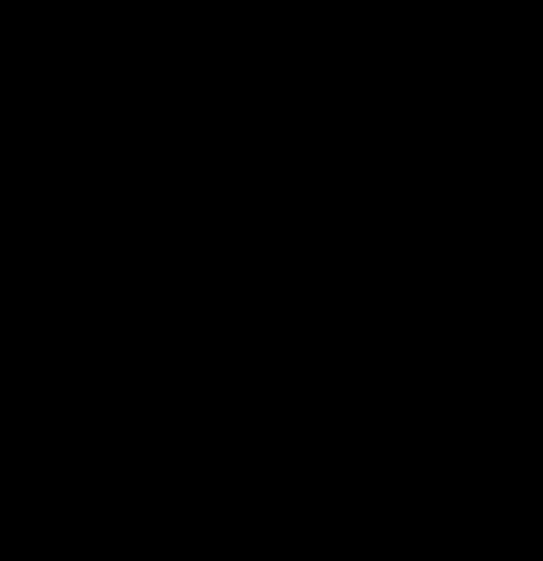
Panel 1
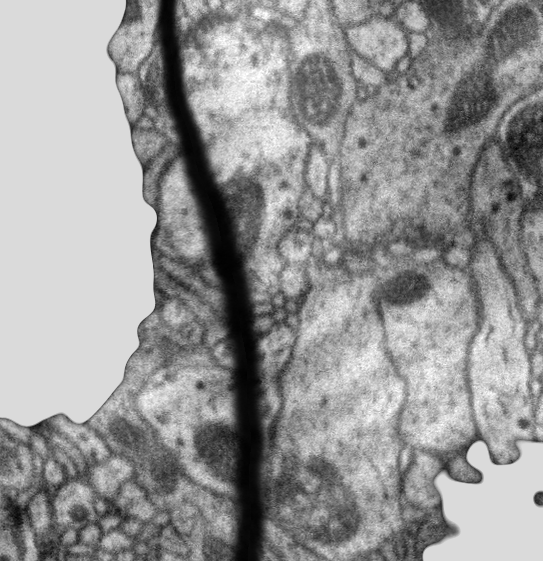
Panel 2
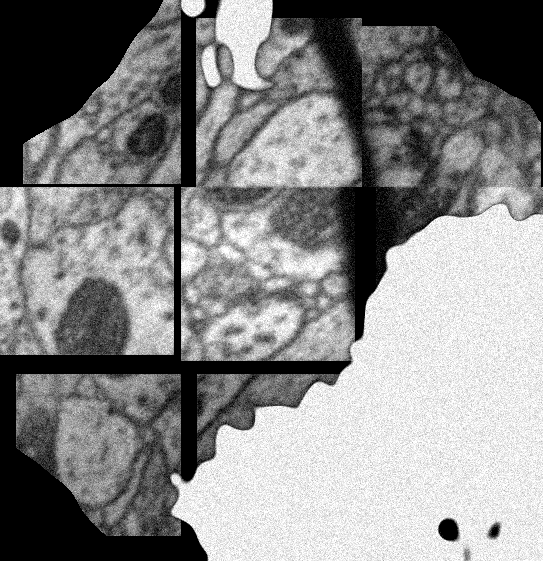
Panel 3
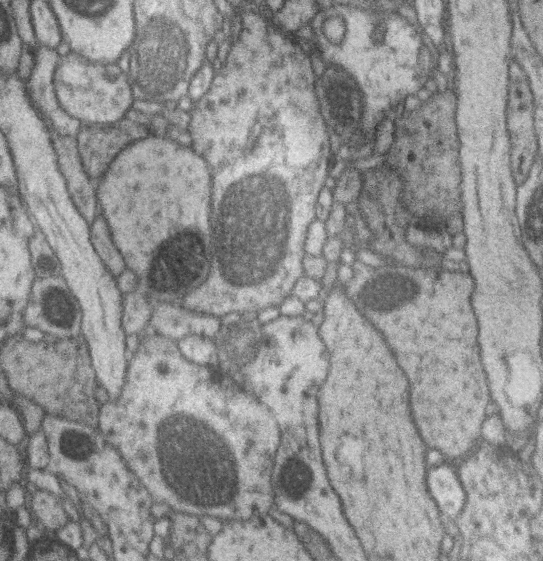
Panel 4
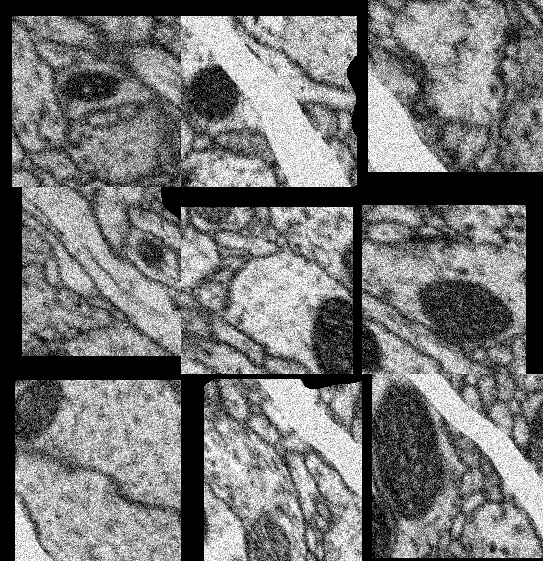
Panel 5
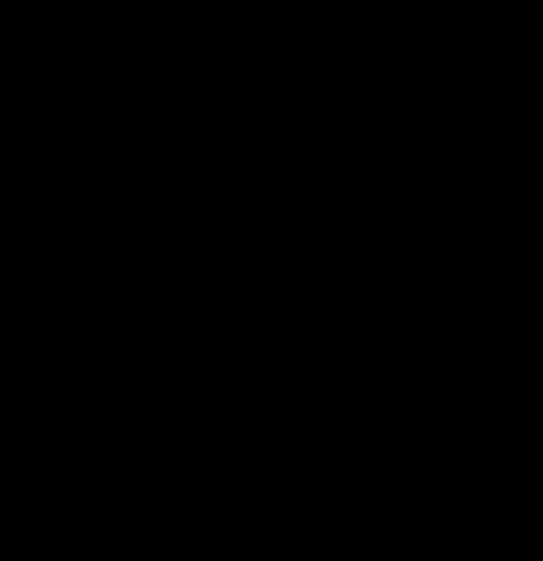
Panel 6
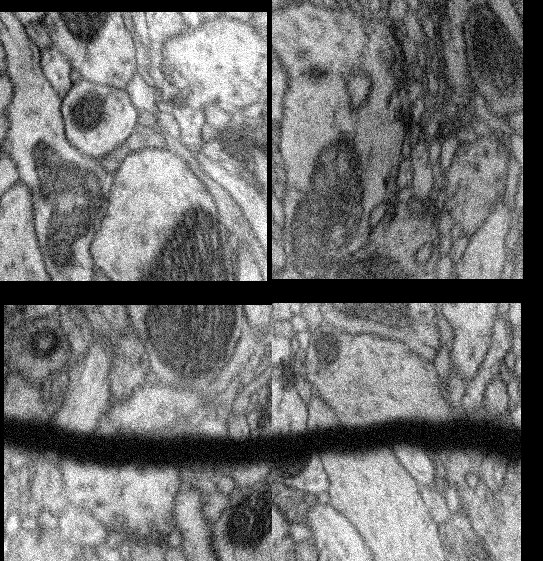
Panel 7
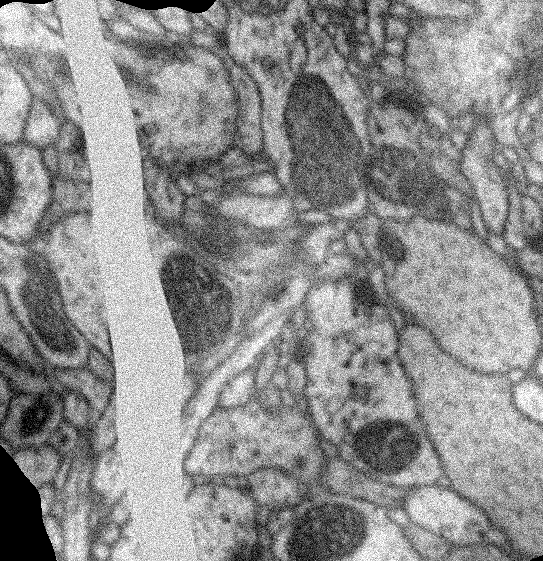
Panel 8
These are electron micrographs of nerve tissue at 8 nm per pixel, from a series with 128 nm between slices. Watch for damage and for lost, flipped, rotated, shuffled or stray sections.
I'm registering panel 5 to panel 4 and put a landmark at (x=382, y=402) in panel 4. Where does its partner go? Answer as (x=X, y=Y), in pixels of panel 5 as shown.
(x=105, y=507)

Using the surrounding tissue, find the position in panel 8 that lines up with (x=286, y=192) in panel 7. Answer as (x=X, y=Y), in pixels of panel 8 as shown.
(x=277, y=167)

